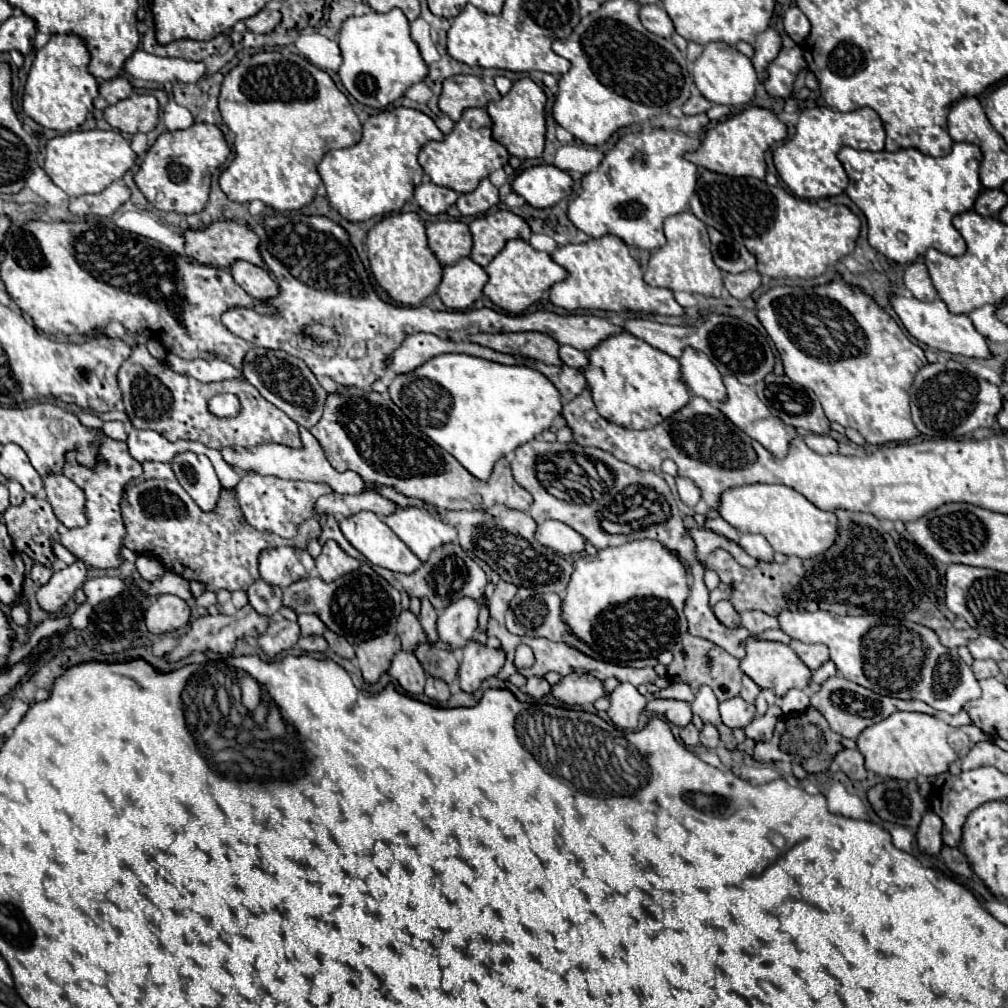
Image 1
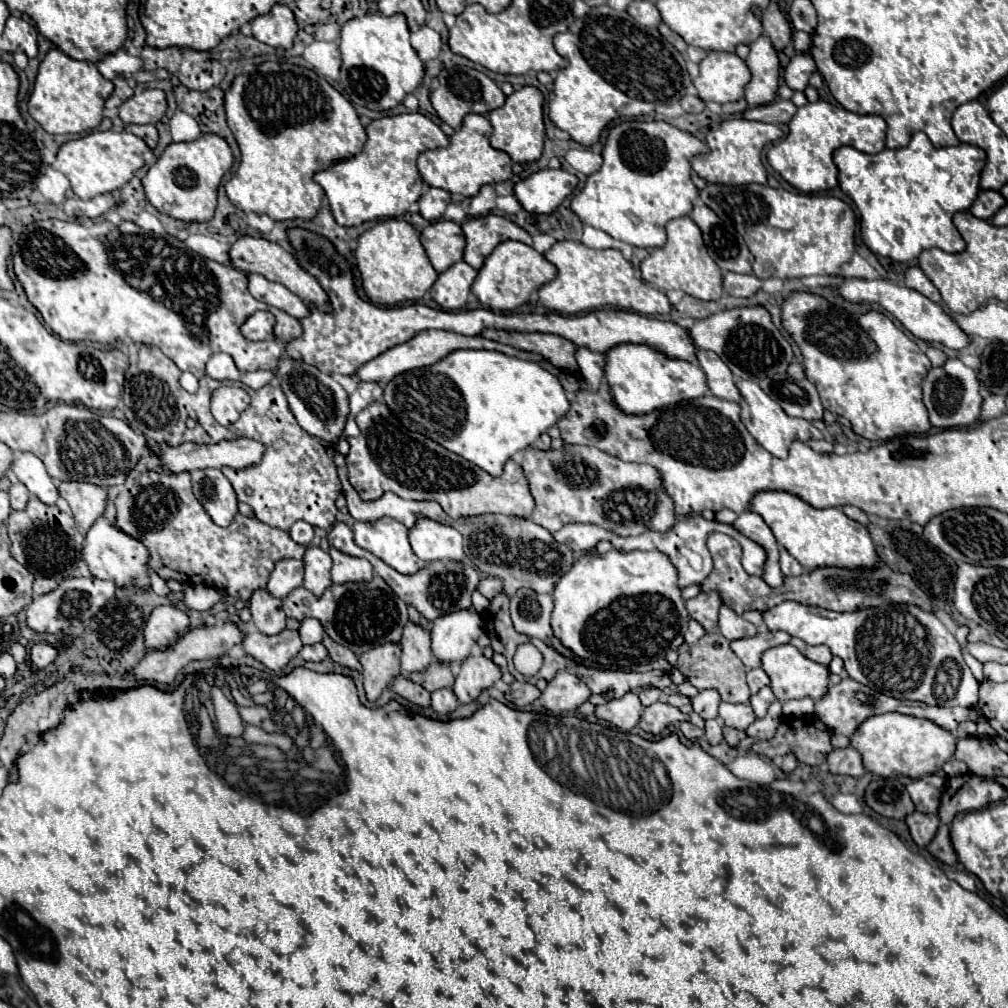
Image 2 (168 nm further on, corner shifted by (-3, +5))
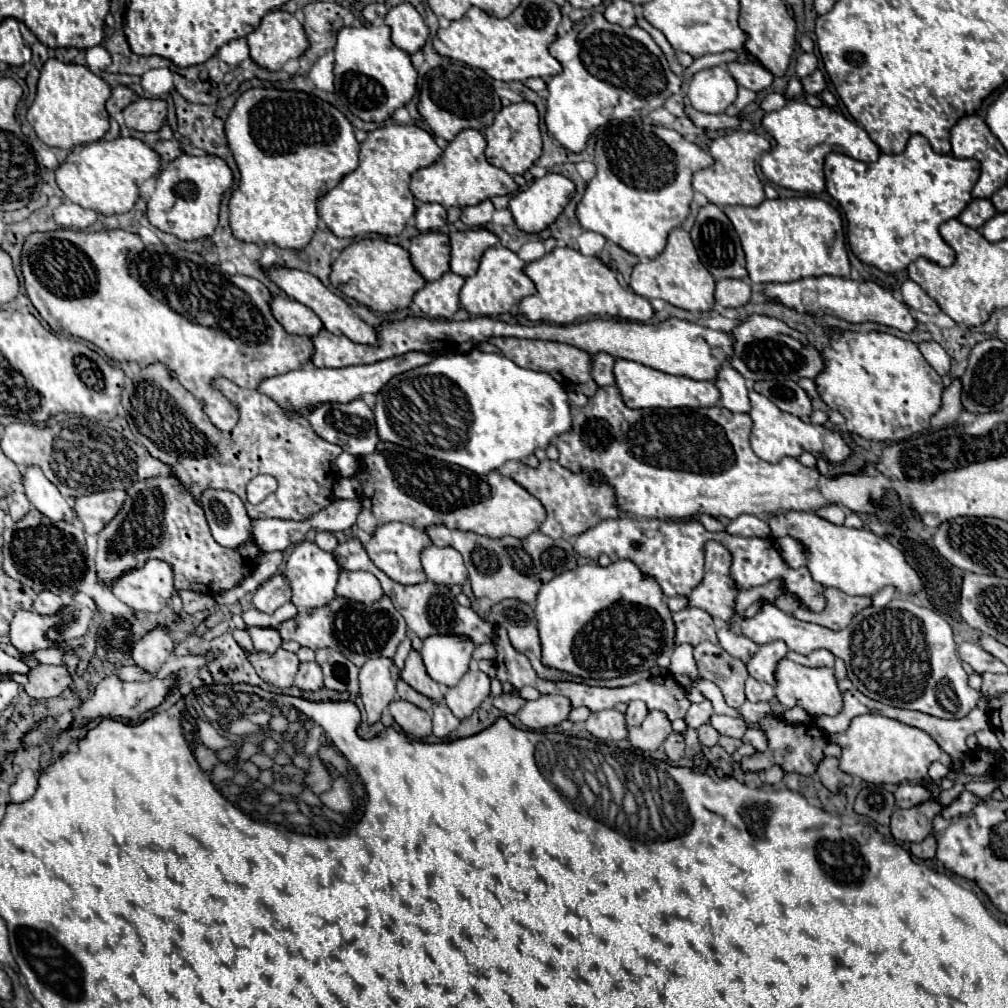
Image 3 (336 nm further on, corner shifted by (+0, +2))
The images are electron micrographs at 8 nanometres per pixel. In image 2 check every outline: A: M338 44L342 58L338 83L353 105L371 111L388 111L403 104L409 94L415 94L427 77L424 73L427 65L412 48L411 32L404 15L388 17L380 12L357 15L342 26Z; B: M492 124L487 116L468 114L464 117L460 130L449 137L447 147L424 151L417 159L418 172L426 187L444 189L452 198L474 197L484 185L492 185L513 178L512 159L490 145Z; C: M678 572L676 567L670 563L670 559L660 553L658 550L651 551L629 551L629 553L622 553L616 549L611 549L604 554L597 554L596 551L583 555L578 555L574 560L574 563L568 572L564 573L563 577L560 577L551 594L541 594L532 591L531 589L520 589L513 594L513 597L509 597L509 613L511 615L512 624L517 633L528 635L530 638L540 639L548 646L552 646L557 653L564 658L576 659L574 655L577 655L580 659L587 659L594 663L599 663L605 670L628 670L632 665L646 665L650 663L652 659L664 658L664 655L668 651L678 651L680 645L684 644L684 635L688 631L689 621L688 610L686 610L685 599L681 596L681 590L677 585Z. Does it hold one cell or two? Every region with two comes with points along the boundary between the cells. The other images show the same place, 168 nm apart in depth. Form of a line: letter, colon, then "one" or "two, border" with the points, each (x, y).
A: one
B: one
C: two, border (551, 594), (553, 602), (553, 608), (550, 613), (552, 633), (573, 655)

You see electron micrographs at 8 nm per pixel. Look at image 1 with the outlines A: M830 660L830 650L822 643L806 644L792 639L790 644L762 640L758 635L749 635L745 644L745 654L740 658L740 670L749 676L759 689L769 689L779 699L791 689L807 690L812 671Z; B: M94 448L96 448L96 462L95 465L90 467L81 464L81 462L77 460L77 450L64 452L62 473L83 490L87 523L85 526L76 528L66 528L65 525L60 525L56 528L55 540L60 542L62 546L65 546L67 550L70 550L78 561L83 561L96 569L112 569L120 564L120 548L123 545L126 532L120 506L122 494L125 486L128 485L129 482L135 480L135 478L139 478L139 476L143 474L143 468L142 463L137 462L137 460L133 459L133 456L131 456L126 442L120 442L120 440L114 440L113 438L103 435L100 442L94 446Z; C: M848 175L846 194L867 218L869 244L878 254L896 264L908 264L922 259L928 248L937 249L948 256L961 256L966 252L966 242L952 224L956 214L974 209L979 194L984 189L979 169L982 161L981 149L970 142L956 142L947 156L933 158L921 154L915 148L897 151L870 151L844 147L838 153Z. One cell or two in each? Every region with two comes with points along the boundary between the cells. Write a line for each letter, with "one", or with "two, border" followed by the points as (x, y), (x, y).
A: two, border (788, 644), (798, 658), (811, 671)
B: one
C: one

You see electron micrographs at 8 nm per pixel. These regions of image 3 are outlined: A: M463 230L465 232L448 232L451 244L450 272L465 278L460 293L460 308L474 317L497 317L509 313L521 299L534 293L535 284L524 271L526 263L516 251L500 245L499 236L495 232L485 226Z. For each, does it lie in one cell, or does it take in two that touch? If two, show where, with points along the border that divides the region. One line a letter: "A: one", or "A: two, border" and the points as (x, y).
A: two, border (499, 245), (489, 247), (478, 261), (476, 272), (465, 279)

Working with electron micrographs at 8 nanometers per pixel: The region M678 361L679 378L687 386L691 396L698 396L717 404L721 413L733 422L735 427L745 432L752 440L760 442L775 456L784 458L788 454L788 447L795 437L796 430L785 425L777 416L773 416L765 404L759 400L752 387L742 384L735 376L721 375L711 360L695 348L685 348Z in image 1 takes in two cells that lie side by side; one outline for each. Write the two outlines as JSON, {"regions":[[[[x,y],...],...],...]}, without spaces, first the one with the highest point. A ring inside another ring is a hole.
{"regions":[[[[687,347],[679,356],[679,378],[691,396],[698,396],[717,404],[726,399],[722,375],[711,360],[699,350]]],[[[722,375],[722,381],[726,389],[726,399],[717,403],[721,413],[752,440],[760,442],[775,456],[784,458],[788,454],[788,447],[795,437],[796,430],[785,425],[777,416],[773,416],[765,404],[759,400],[752,387],[742,384],[735,376]]]]}

